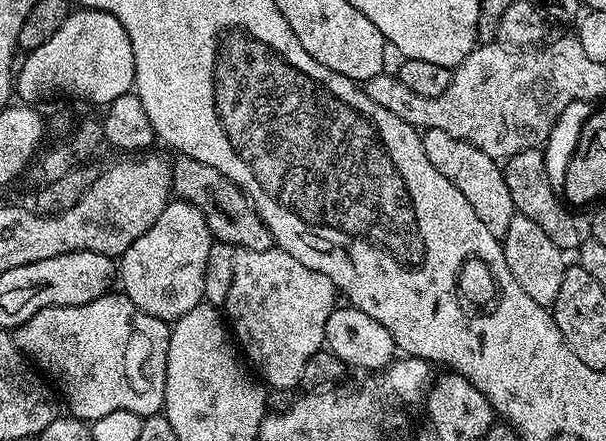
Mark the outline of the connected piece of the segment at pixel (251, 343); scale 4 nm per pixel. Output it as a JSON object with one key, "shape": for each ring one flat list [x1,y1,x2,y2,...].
{"shape":[[277,248,268,252,235,249,232,288,228,291,224,314,245,361,267,387,294,390,297,382,303,381,304,364,308,364,317,350,323,349,326,341,328,316,336,308,334,298,336,291,332,280,300,264,300,260,296,260,296,256,288,256,288,252]]}

